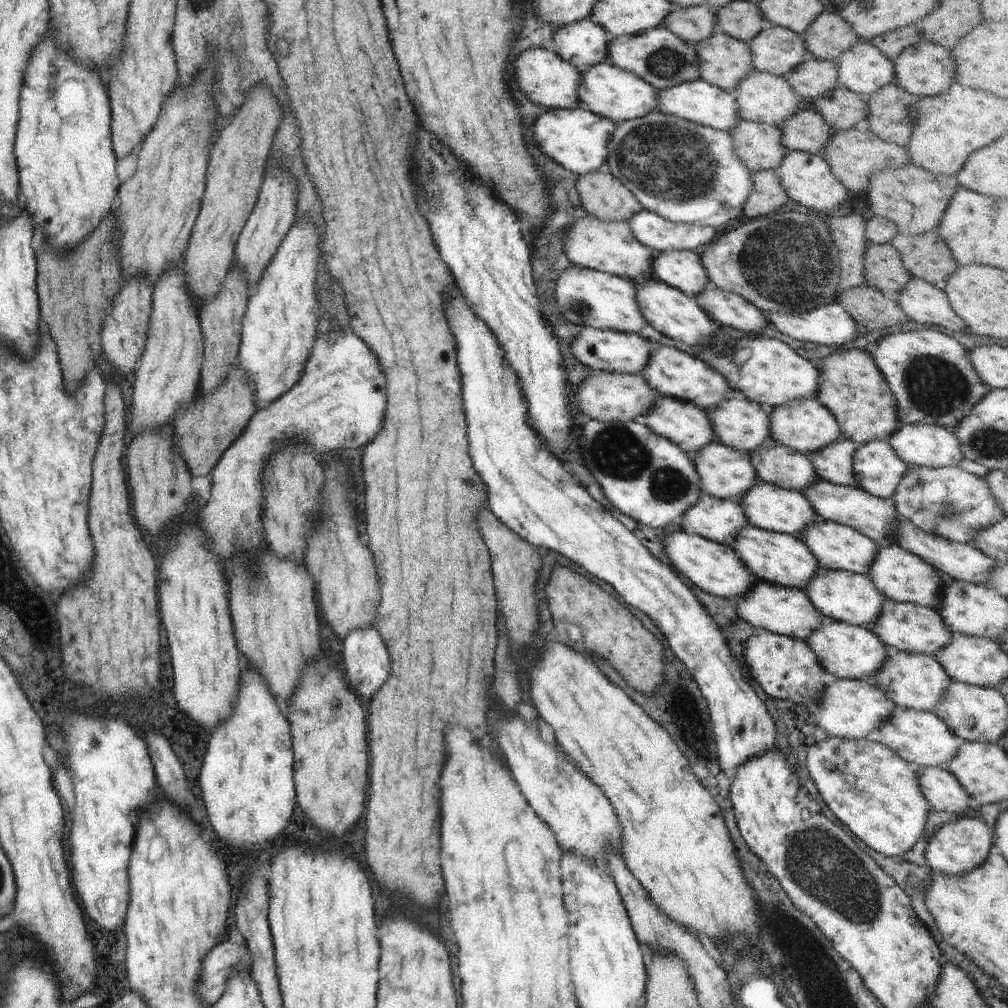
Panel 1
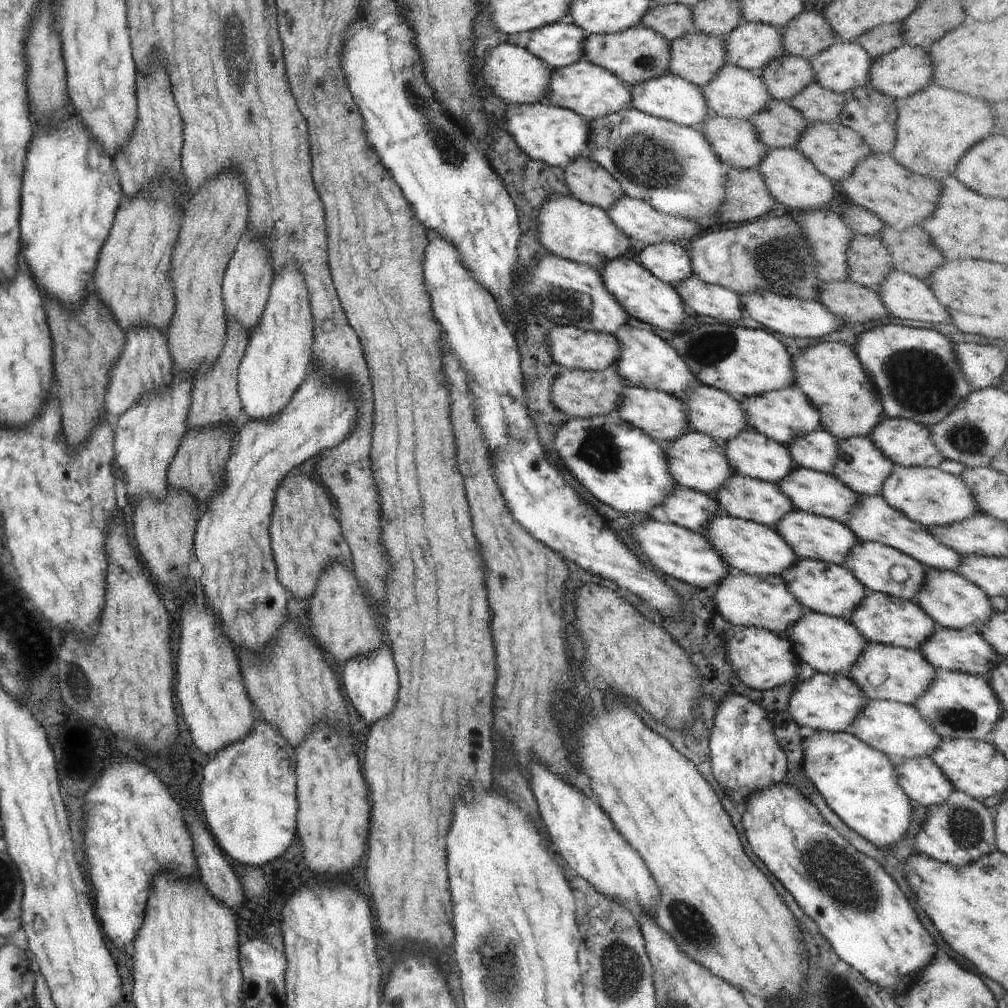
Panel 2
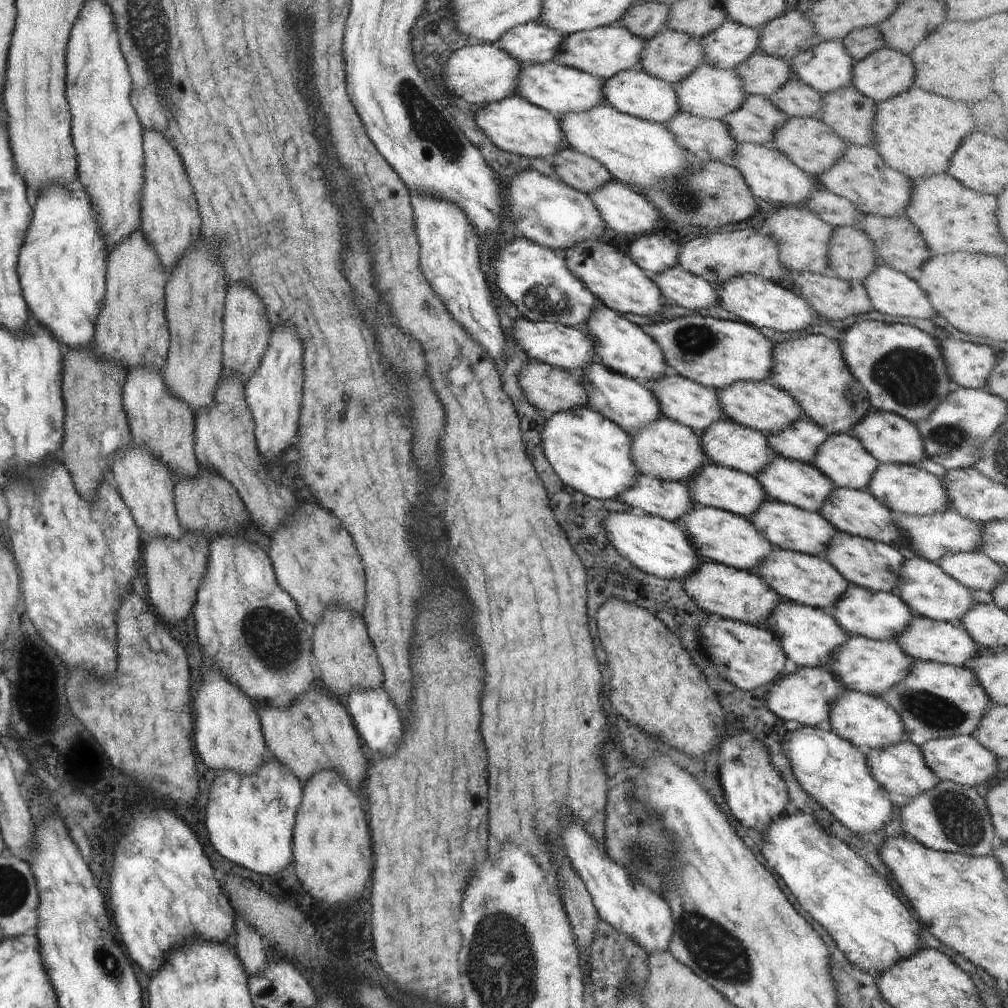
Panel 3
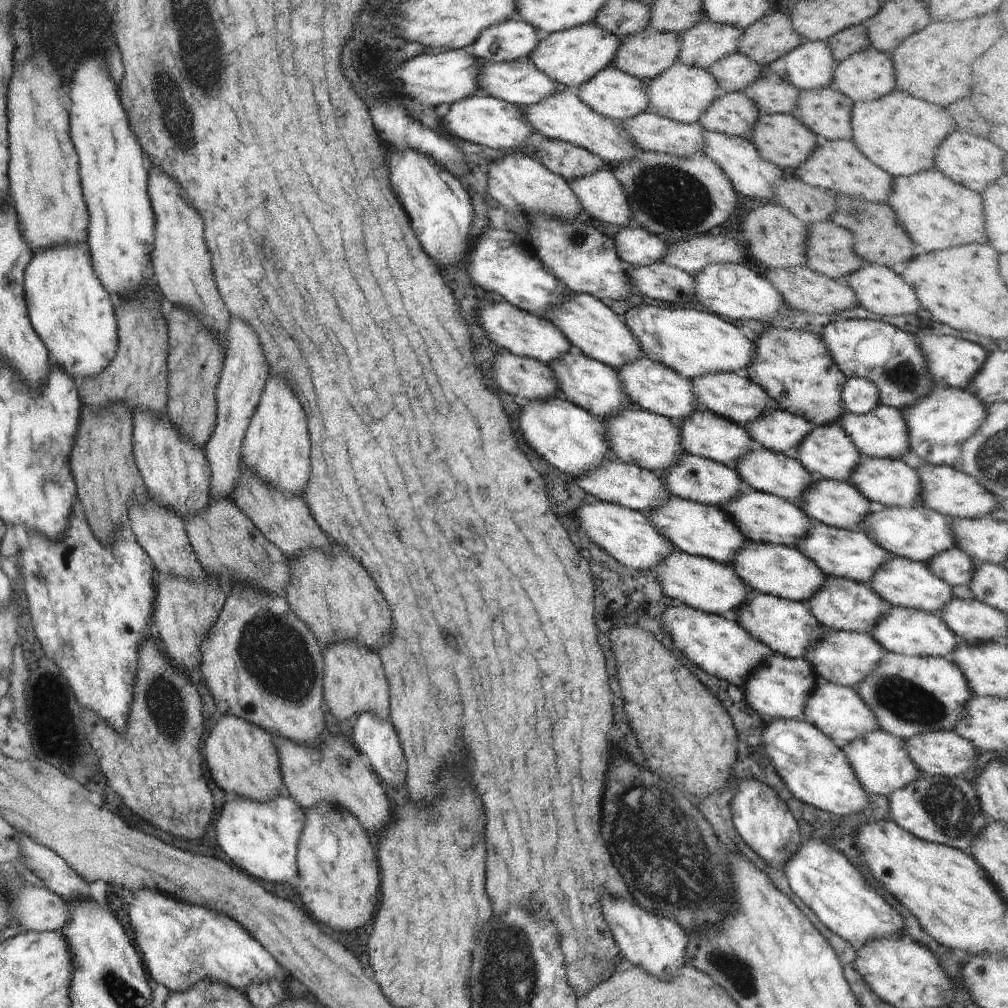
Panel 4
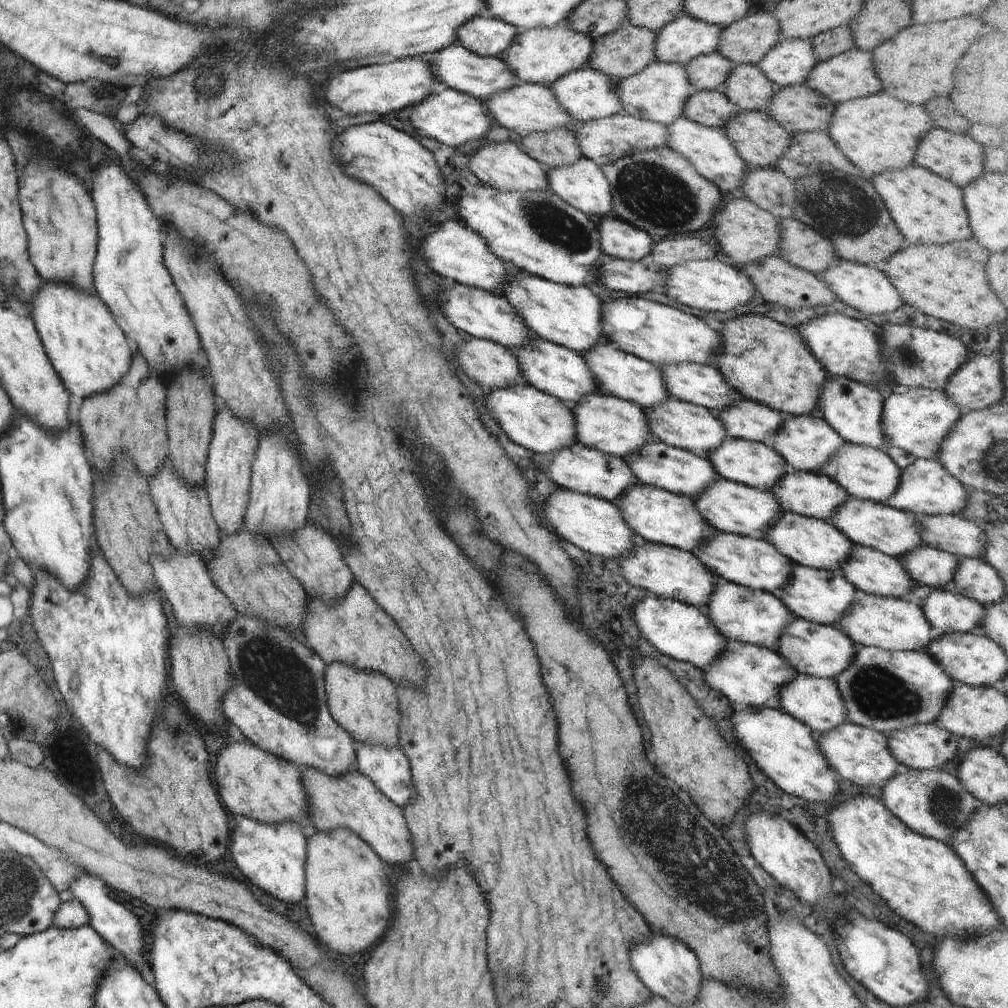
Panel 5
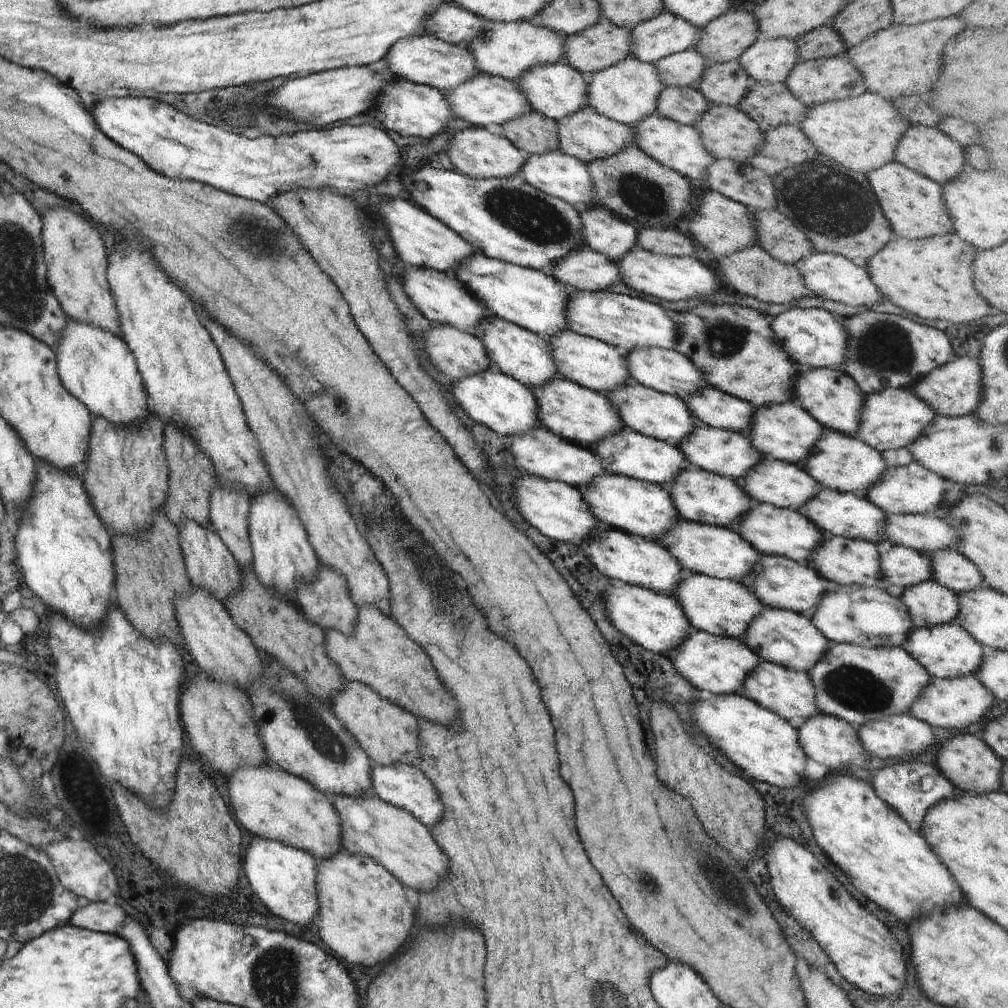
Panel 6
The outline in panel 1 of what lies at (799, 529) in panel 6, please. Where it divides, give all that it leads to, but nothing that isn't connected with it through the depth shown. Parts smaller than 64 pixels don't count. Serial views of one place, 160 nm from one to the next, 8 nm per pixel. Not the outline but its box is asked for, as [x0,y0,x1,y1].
[867,545,945,609]

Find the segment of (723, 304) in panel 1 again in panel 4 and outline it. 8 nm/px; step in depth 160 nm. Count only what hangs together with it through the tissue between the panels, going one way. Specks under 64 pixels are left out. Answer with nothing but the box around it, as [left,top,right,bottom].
[628,261,695,306]

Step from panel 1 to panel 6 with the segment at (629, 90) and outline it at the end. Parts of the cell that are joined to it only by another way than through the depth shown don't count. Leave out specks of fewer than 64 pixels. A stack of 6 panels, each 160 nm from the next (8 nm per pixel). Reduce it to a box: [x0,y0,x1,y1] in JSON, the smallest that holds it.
[384,33,478,92]

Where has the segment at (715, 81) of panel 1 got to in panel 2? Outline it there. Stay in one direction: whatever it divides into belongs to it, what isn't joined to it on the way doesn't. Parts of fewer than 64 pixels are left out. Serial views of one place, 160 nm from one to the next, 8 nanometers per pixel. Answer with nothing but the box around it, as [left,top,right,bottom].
[668,32,725,87]

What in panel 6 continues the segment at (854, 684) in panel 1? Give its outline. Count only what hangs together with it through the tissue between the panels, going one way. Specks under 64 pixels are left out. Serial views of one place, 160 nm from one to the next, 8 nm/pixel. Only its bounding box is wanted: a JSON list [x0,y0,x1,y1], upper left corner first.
[666,631,760,695]

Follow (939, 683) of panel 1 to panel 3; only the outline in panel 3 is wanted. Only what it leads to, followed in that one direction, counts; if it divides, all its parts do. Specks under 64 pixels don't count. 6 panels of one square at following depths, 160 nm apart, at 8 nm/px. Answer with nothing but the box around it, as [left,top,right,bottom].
[827,635,914,697]

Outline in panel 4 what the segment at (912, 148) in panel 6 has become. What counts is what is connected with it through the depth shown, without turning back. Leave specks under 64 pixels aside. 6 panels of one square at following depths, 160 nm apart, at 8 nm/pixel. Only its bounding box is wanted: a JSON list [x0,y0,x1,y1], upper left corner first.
[935,128,1004,193]

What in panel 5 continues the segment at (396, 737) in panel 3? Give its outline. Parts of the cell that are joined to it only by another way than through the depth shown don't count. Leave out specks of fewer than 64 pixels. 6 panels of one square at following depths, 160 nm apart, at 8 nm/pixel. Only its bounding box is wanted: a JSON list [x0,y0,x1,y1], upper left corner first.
[357,744,414,808]

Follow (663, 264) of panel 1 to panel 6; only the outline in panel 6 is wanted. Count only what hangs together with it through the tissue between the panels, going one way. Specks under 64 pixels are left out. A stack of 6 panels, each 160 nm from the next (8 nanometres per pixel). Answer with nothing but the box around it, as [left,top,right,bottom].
[578,207,637,261]

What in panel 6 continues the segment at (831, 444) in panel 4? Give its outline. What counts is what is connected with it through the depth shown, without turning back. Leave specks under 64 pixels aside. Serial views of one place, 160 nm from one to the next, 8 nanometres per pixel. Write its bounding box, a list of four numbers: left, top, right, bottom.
[750,400,823,468]

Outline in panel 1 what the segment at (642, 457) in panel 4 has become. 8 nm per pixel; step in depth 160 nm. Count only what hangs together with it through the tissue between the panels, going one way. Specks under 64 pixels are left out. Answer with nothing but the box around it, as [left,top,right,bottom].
[693,440,757,501]

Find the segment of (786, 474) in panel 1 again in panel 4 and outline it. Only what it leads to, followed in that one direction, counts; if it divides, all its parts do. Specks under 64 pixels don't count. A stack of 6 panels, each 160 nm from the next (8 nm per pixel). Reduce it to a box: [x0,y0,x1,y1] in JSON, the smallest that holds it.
[677,408,751,468]

